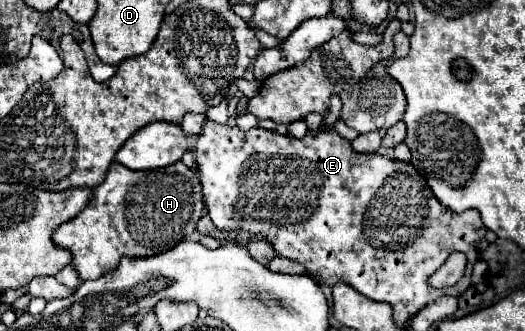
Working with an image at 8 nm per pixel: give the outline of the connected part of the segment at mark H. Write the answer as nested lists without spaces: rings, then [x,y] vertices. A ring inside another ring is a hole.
[[[181,160],[159,170],[129,170],[119,162],[113,162],[109,166],[109,174],[103,184],[99,184],[93,192],[93,198],[89,206],[77,214],[73,220],[61,224],[53,232],[53,242],[57,246],[69,248],[73,254],[73,264],[81,276],[81,280],[95,280],[107,270],[113,270],[121,256],[155,256],[161,254],[163,250],[169,250],[171,246],[177,246],[181,240],[193,234],[197,220],[205,214],[203,206],[203,194],[201,194],[201,184],[199,176],[193,168],[187,168]],[[187,226],[193,226],[189,232]]]

